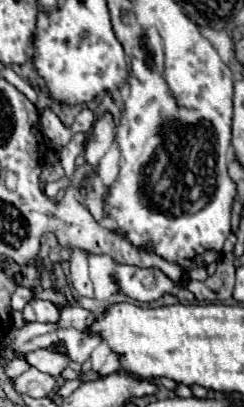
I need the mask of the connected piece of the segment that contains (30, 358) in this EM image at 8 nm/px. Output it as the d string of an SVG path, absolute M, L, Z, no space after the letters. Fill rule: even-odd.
M55 342L51 344L49 348L41 348L41 350L35 350L35 352L29 352L25 356L25 360L35 366L37 370L41 372L47 372L47 374L53 374L53 376L59 376L67 366L69 366L69 358L65 352L55 352L57 346L63 346L61 342Z

